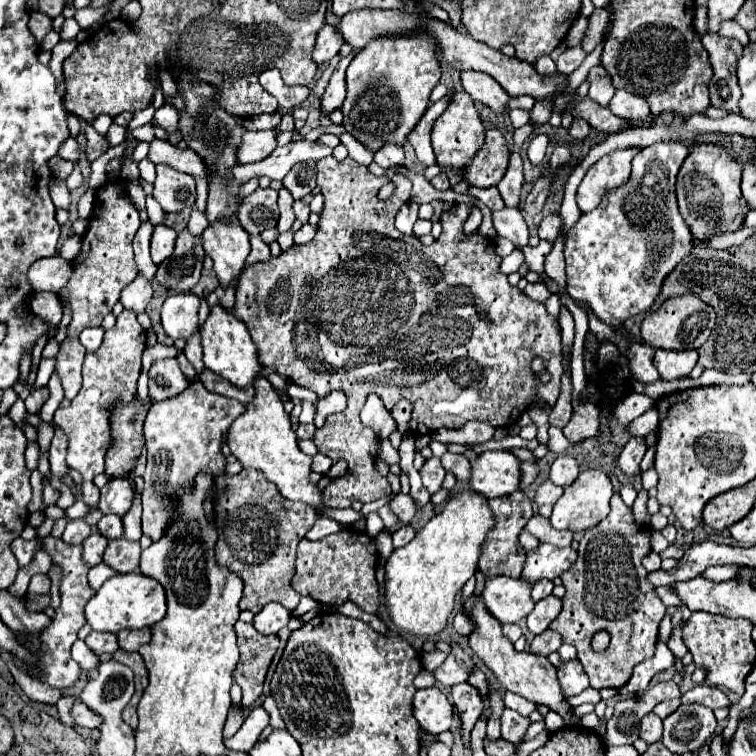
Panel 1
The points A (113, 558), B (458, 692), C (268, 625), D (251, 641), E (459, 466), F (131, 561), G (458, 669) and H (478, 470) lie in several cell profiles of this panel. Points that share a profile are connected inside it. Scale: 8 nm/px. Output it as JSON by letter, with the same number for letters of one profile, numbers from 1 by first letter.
{"A":1,"B":2,"C":3,"D":4,"E":5,"F":1,"G":6,"H":7}

